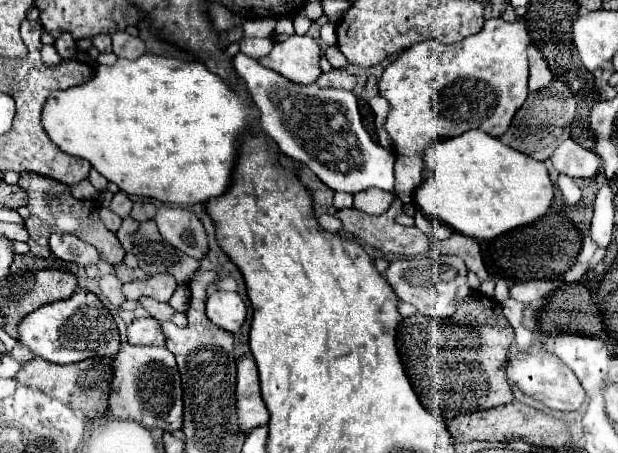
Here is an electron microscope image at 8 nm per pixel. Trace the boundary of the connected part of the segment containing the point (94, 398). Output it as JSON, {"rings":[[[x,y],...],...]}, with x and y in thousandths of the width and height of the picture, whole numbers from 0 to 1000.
{"rings":[[[53,788],[50,797],[37,801],[28,823],[28,841],[34,850],[63,859],[73,872],[89,876],[99,890],[112,894],[115,903],[134,907],[144,925],[157,925],[170,916],[176,898],[173,876],[180,863],[180,837],[183,837],[183,788],[150,788],[150,792],[118,801],[118,806],[89,806],[66,788]]]}

